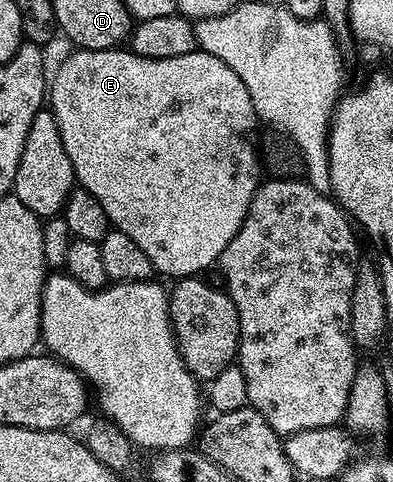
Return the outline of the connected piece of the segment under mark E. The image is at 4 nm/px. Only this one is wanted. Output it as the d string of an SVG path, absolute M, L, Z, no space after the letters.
M76 48L56 69L49 81L49 108L57 119L57 127L61 131L61 143L65 143L65 155L69 155L69 163L73 163L75 180L101 207L105 207L105 215L111 220L114 228L120 229L153 263L156 274L178 279L206 274L210 265L214 266L219 256L229 247L233 235L241 227L245 215L249 211L249 203L255 190L261 184L261 161L257 156L257 118L253 99L249 99L249 91L245 83L233 71L233 67L225 67L221 59L202 51L189 55L177 55L173 59L145 59L132 53L130 48L117 49L81 49Z

